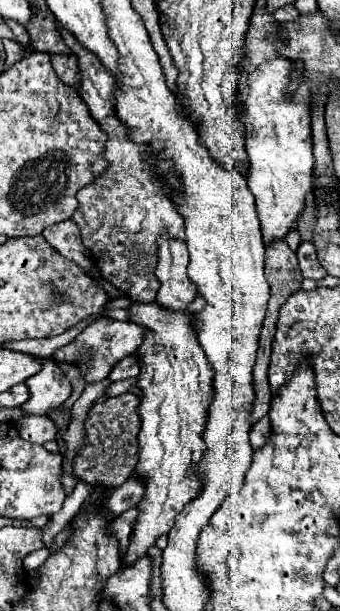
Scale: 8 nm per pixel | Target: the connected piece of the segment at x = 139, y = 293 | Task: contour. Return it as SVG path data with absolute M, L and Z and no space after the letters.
M59 27L61 35L65 39L65 43L71 47L71 51L79 57L79 69L81 69L81 89L79 95L83 97L83 101L89 107L91 117L101 125L101 129L109 135L109 145L105 149L105 157L109 161L109 169L97 177L97 181L85 189L81 189L77 193L77 201L79 207L73 213L73 221L79 225L81 229L81 241L83 245L91 251L93 259L97 259L97 267L101 271L101 277L111 281L115 287L119 287L121 291L125 291L133 301L141 301L141 303L153 303L157 289L161 285L161 281L155 275L157 269L157 241L159 237L171 237L171 239L179 239L185 241L185 219L183 215L177 211L177 199L181 197L181 177L173 171L173 161L171 159L163 159L163 153L153 149L149 143L137 143L131 135L127 125L123 125L123 121L117 117L115 107L113 107L113 93L115 93L115 79L113 75L97 61L97 57L93 57L87 49L81 49L81 45L77 45L77 39L65 29Z

